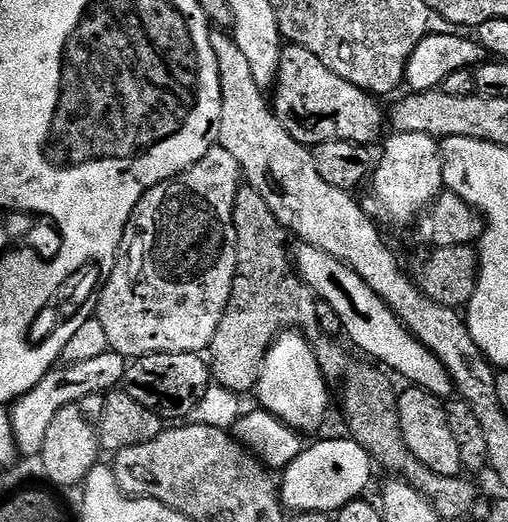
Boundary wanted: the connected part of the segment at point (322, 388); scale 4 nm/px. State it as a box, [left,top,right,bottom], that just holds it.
[255,330,329,434]

